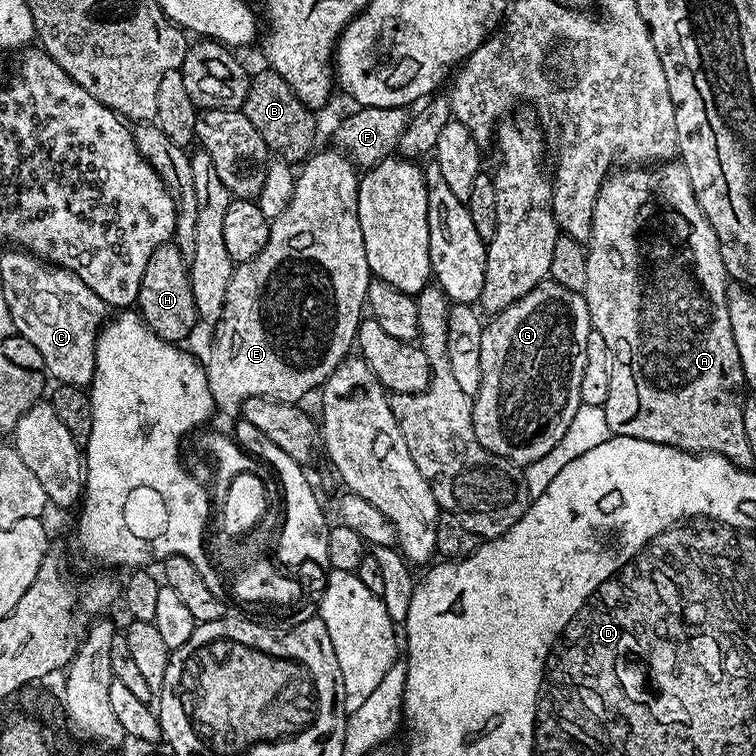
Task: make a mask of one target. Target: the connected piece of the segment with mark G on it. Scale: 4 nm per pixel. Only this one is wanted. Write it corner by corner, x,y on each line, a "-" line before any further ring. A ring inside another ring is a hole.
549,278
543,280
538,286
534,286
534,290
530,290
530,294
526,294
518,302
506,306
506,310
495,313
489,320
492,321
487,321
484,324
484,333
482,334
482,386
472,401
474,434
478,438
478,442
482,442
482,446
486,446
486,450
506,458
511,464
525,466
537,462
544,454
549,454
555,444
562,440
563,434
570,427
570,422
574,421
574,414
577,413
581,404
580,387
582,386
582,370
586,366
586,342
594,331
590,310
581,293
566,290
566,286
558,286
558,282

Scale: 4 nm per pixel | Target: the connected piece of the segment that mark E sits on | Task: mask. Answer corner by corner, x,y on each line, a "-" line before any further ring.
331,150
332,152
313,151
307,160
299,165
294,179
296,185
292,191
290,202
282,214
270,223
270,238
266,238
266,246
254,254
246,262
236,264
232,270
230,286
226,286
226,300
220,320
214,325
216,337
212,344
216,352
212,352
206,359
206,371
208,374
208,385
212,395
212,403
217,409
232,408
239,409
246,398
251,396
265,396
267,400
277,400
283,404
296,404
303,396
308,396
317,391
330,378
330,374
339,364
344,361
345,356
353,351
356,343
356,332
359,330
360,322
366,312
367,290
374,279
370,266
366,262
366,242
362,242
362,226
358,222
358,202
356,201
356,190
358,187
358,169
343,152

